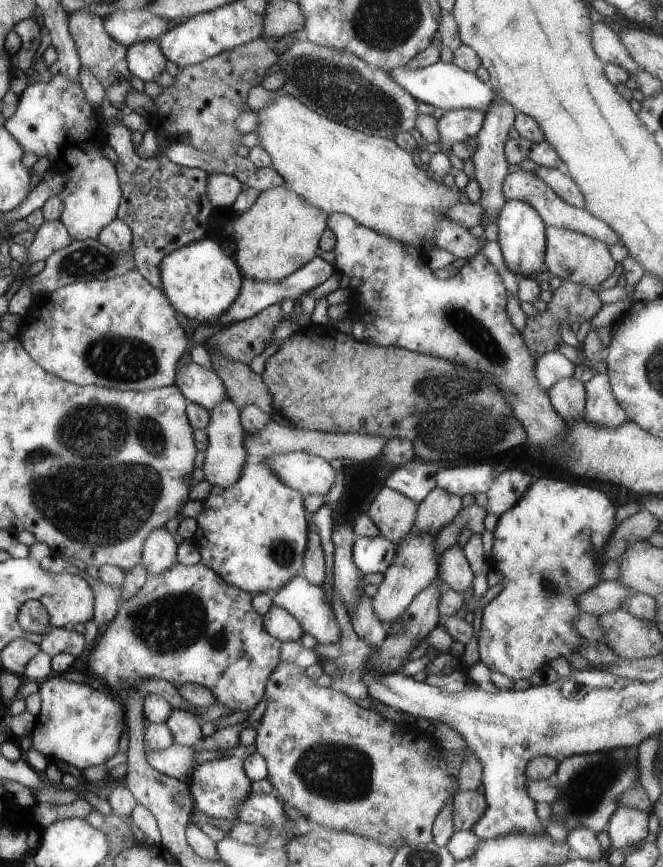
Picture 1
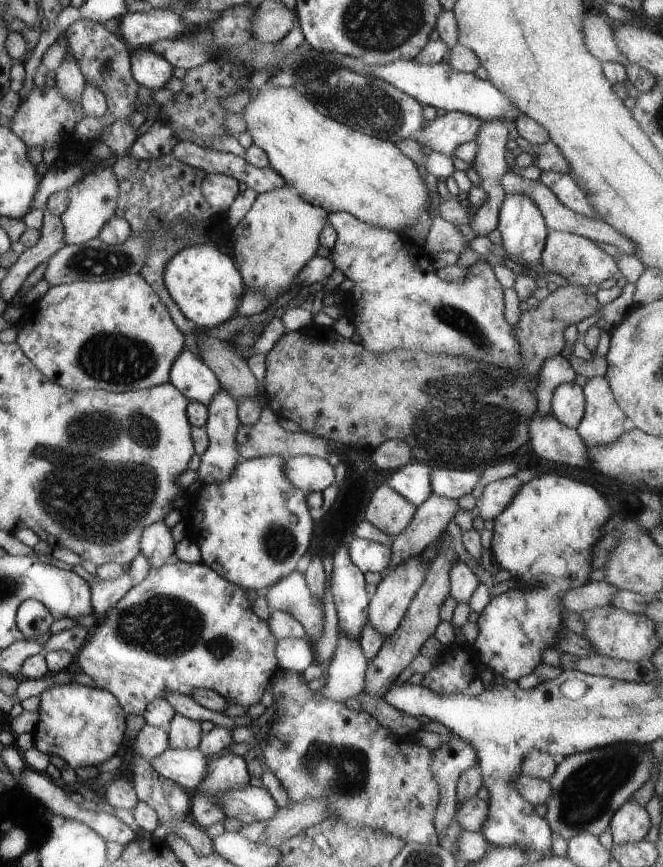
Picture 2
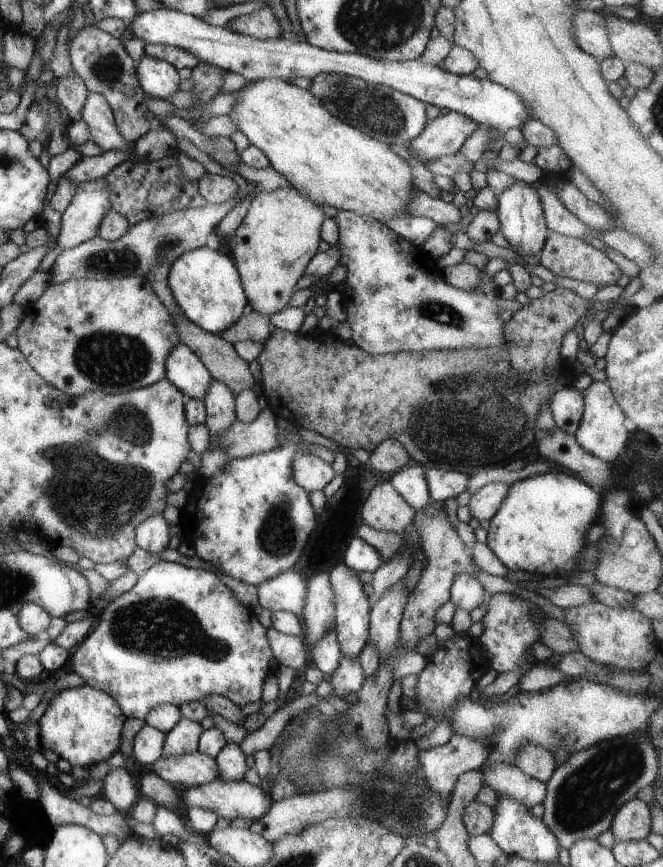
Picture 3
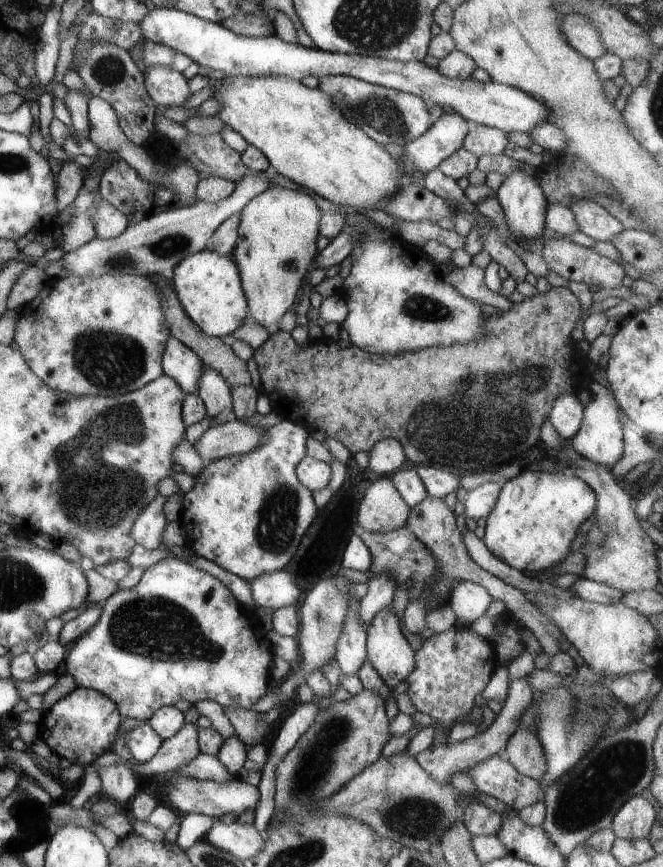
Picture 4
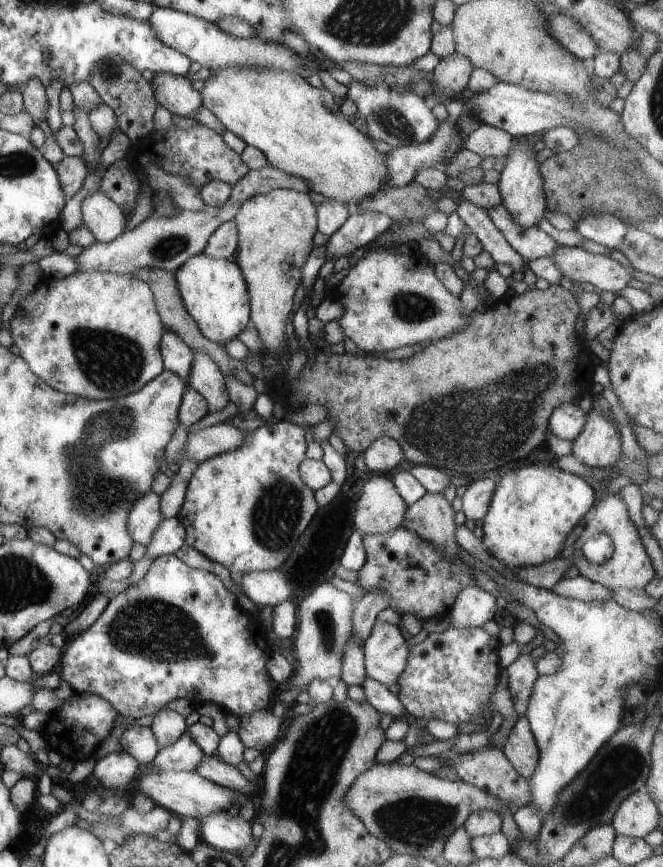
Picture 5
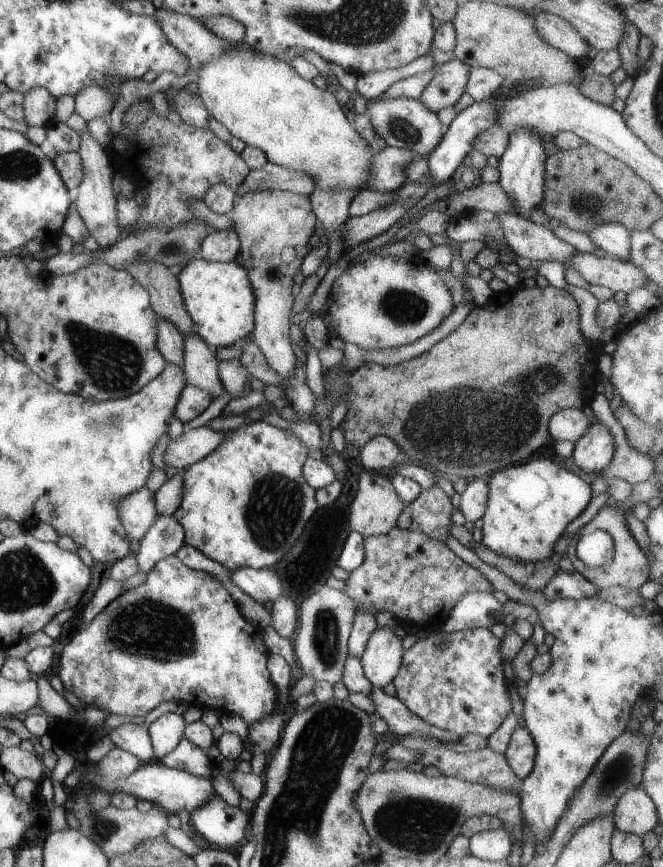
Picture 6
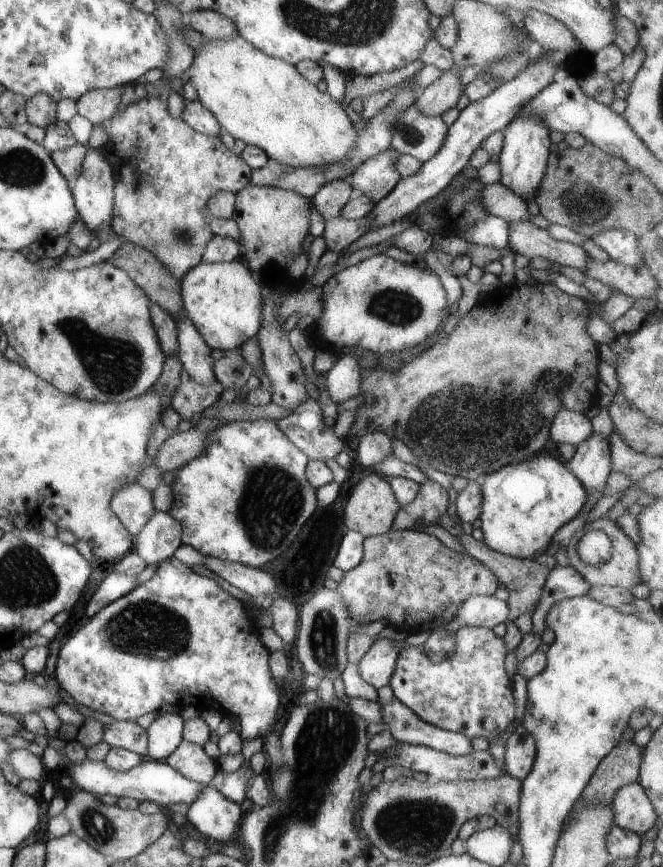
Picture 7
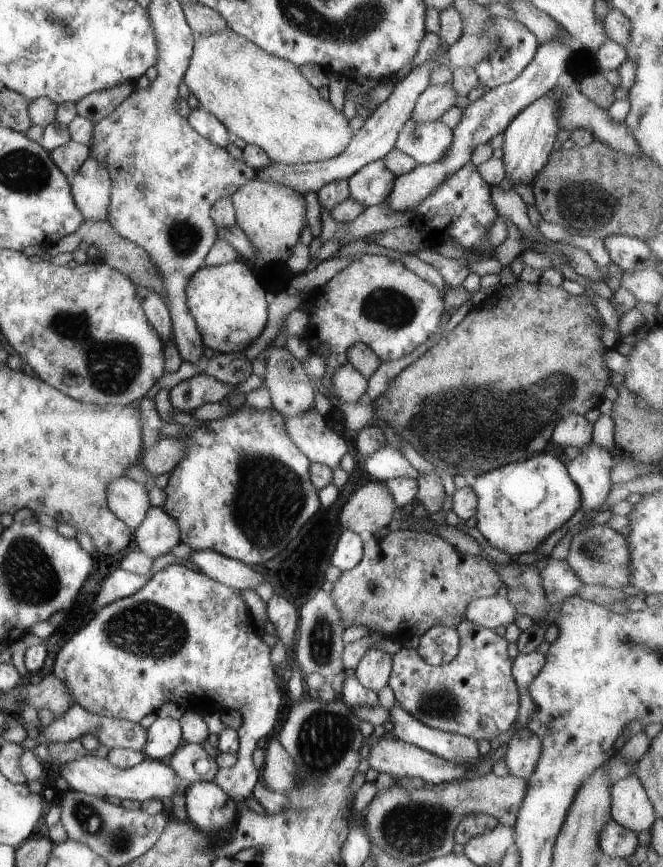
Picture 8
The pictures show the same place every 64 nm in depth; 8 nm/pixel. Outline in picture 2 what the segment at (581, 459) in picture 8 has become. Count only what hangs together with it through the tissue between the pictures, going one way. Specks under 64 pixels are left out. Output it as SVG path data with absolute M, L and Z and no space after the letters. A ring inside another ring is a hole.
M591 377L582 388L585 414L577 434L588 447L608 447L628 430L628 418L615 402L606 377Z

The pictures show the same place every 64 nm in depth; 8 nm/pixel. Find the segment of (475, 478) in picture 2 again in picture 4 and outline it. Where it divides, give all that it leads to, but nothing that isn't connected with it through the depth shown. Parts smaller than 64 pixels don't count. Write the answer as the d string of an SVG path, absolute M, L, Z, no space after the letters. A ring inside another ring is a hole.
M415 465L415 468L430 498L444 500L448 494L456 492L461 487L460 477L443 468L430 465Z

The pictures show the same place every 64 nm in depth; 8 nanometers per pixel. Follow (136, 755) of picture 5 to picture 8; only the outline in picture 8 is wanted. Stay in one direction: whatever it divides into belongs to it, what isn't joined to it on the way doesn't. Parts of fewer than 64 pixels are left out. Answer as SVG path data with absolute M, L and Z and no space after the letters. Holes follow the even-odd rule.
M77 703L74 704L64 715L58 716L47 727L44 727L37 740L27 737L19 743L24 750L33 751L38 745L44 744L48 746L50 743L63 742L67 743L72 740L80 739L84 734L92 734L100 744L109 749L131 749L134 751L142 751L147 742L147 730L144 730L139 723L124 721L121 719L112 719L86 711Z

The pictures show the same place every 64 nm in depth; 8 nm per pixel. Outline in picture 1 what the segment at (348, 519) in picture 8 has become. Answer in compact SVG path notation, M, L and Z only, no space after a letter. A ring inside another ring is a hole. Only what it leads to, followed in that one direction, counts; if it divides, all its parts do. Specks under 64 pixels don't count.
M384 487L370 504L366 514L380 530L381 536L396 545L411 530L416 512L416 503Z

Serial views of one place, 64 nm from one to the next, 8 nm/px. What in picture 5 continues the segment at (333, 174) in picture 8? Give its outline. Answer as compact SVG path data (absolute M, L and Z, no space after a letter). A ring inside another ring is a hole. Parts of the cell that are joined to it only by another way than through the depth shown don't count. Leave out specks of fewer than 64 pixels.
M268 164L259 170L249 170L234 187L230 201L222 207L205 206L204 211L182 211L172 217L149 216L134 230L128 230L110 243L96 242L76 257L82 270L109 271L118 275L131 275L139 269L161 269L176 273L191 257L204 251L210 236L224 223L235 218L239 207L252 196L275 189L287 189L308 193L309 184L302 178L283 172Z

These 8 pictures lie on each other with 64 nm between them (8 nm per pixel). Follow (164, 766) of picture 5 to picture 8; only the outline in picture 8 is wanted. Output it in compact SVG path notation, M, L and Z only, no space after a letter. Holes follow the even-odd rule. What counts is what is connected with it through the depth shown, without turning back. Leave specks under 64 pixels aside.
M188 743L170 758L170 765L178 779L188 784L197 781L213 782L219 767L199 743Z

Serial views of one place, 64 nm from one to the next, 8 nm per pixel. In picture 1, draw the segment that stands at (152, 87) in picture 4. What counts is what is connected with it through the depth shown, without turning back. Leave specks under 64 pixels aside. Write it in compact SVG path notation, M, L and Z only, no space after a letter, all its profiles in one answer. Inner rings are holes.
M145 41L130 46L126 54L130 73L144 83L154 82L166 71L167 59L156 41Z

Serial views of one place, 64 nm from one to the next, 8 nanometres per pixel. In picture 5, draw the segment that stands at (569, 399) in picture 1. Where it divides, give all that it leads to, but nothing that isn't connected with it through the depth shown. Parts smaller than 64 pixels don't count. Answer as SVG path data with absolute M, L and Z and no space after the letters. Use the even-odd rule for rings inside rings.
M565 403L559 405L549 417L548 427L554 437L574 441L586 423L586 405Z

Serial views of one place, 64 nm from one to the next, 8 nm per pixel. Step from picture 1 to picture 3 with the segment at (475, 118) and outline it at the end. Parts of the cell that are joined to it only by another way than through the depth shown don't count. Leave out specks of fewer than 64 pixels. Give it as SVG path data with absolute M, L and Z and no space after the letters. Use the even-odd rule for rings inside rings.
M451 111L428 122L426 129L408 146L420 159L432 163L458 153L478 128L467 117Z

